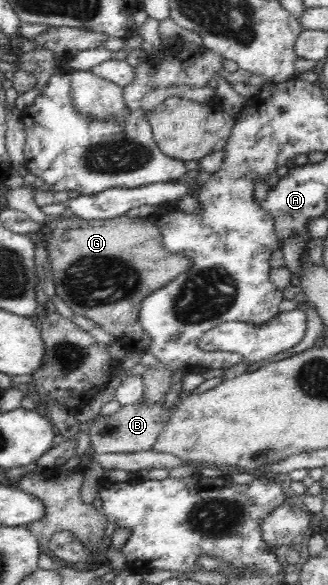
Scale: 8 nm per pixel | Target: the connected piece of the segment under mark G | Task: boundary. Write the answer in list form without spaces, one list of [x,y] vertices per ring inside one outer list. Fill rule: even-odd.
[[[68,215],[61,219],[53,219],[40,230],[47,242],[51,277],[55,285],[55,294],[61,299],[61,304],[67,306],[69,312],[84,315],[115,338],[127,350],[146,351],[151,338],[143,330],[139,322],[140,303],[153,291],[167,285],[179,273],[183,274],[193,267],[193,259],[181,256],[181,253],[169,252],[163,249],[161,239],[164,233],[158,225],[147,218],[131,219],[121,215],[114,219],[85,220],[81,217]]]

